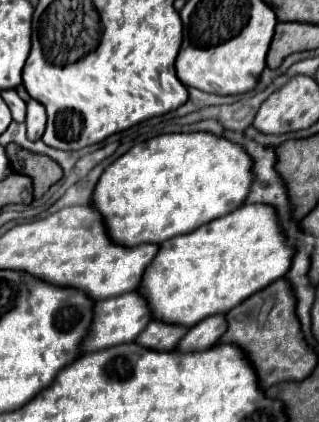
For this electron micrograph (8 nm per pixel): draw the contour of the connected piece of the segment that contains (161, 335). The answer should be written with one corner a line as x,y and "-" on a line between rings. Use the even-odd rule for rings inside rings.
152,321
144,329
144,335
140,335
140,339
136,339
136,343
140,343
146,349
152,349
152,351
172,351
186,331
188,331
186,327
178,327
178,325
170,327
166,323

